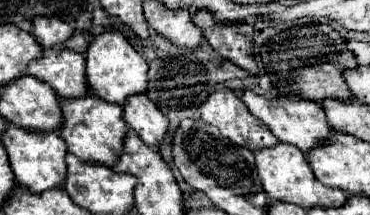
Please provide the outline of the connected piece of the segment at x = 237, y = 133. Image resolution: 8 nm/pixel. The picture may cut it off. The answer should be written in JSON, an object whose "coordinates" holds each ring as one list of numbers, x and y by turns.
{"coordinates":[[215,87,215,91,199,107,199,115,209,125,215,125,223,137,251,151,277,143,277,137,267,129,267,125,253,117,235,91,227,87]]}

